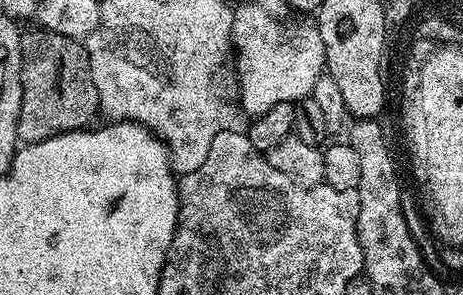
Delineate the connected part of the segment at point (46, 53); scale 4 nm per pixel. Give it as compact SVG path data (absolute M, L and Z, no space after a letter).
M41 29L33 30L23 30L20 35L22 40L22 100L20 101L20 117L18 118L18 137L23 144L48 141L52 137L63 135L69 131L81 131L89 128L95 122L95 120L93 121L94 115L97 116L99 114L96 81L92 81L92 65L86 52L85 42L73 39L72 37L64 37L64 33L52 33L51 31L43 31Z

